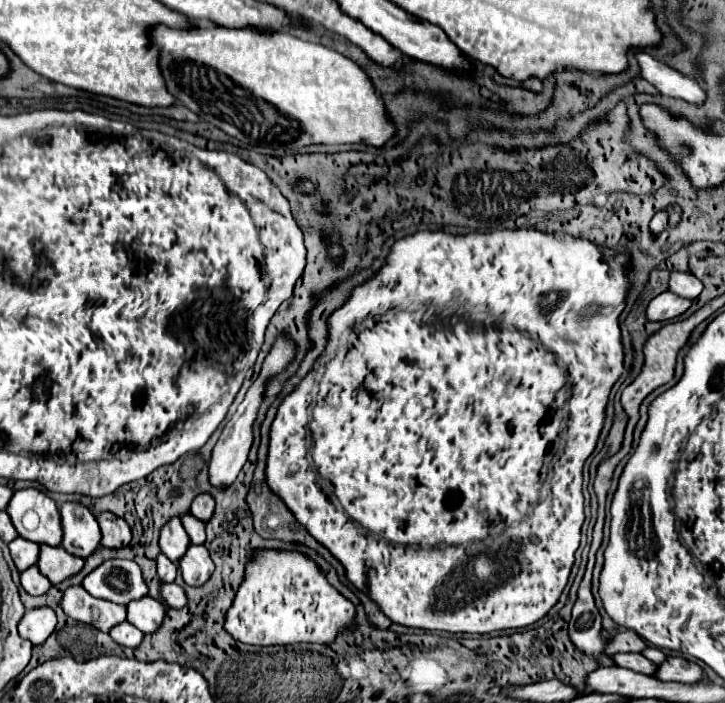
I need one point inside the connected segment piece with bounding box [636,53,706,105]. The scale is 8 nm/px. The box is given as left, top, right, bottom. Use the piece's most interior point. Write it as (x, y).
(668, 81)

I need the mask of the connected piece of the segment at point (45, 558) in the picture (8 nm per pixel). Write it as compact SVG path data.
M40 547L40 559L38 559L38 569L52 585L58 585L72 575L80 573L84 567L82 559L76 559L68 555L62 547Z

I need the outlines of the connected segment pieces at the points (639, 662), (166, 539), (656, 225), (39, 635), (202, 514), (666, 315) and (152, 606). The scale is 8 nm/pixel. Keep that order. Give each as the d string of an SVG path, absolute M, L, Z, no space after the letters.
M618 653L618 655L614 655L614 661L620 667L632 669L632 671L644 673L644 675L656 675L656 671L658 671L658 665L654 665L650 659L646 659L640 653Z
M170 519L170 523L164 525L164 531L160 533L160 549L162 549L162 553L172 563L178 563L184 557L188 547L190 547L190 537L186 535L180 519Z
M656 213L650 221L650 231L652 231L652 237L654 235L660 235L662 231L667 228L668 225L668 215L666 213Z
M38 607L26 611L18 625L20 637L28 639L32 645L42 645L56 629L56 613L48 607Z
M204 493L204 495L198 495L198 497L194 499L192 507L190 507L190 513L192 513L196 519L208 523L208 521L212 519L212 515L214 515L214 497L212 497L212 495L206 495L206 493Z
M666 291L650 301L648 319L650 321L672 321L680 317L684 311L688 311L690 305L692 305L690 299L680 299L678 295L672 295L672 291Z
M152 597L128 603L128 621L144 633L156 633L166 617L166 605Z

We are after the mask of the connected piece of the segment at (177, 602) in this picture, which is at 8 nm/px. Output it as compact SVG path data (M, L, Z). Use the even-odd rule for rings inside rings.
M162 583L162 597L174 609L184 609L188 605L188 597L184 589L178 587L176 583Z

